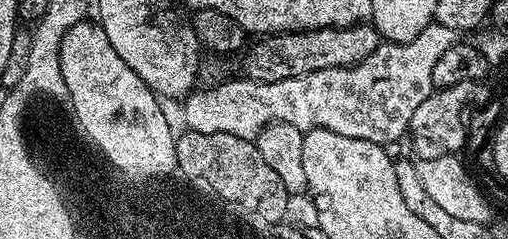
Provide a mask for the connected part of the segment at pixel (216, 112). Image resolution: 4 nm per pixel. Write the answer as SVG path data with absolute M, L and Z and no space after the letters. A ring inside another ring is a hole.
M439 23L425 27L411 42L391 44L383 42L363 62L349 68L311 70L295 78L283 78L279 82L259 82L248 78L225 80L214 88L194 90L184 97L185 125L191 132L199 134L233 134L244 140L253 140L266 126L275 122L287 122L307 133L313 128L331 130L347 138L363 138L363 142L375 142L390 146L402 135L408 133L411 114L435 91L431 73L435 62L439 62L443 50L451 50L459 42L459 33Z

